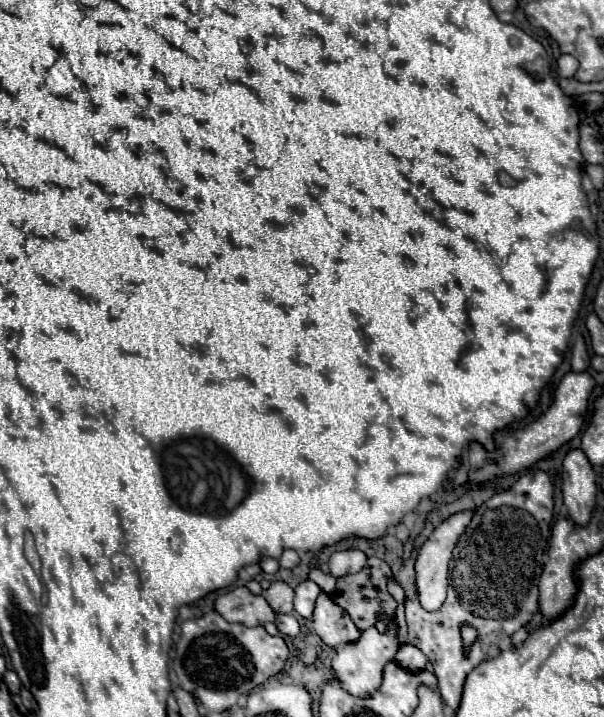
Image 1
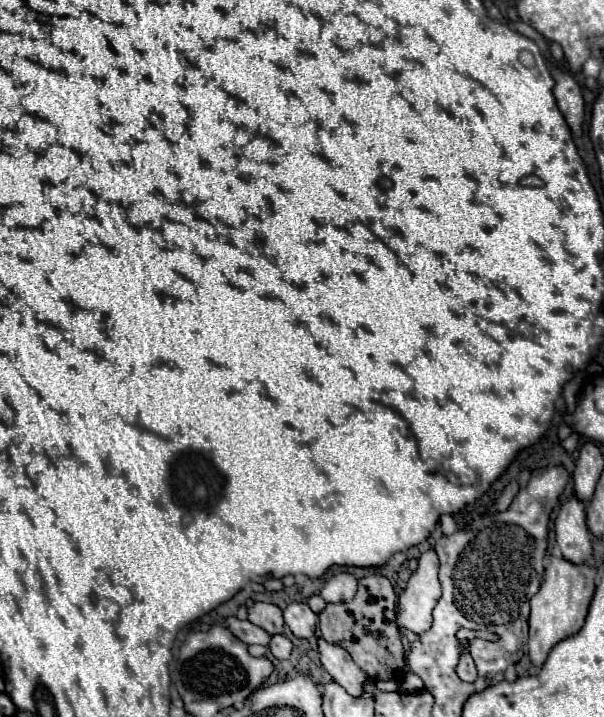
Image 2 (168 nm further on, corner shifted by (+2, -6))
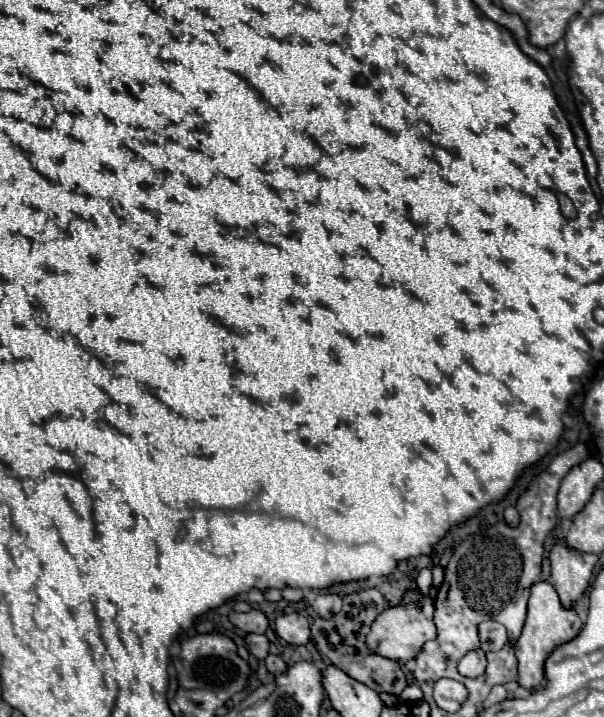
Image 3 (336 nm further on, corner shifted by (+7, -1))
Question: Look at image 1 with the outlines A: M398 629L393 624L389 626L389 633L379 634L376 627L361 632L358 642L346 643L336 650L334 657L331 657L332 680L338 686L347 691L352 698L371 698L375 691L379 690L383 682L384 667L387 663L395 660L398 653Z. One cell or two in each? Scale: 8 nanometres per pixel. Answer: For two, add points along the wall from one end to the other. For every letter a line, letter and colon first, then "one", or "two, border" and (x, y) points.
A: one

